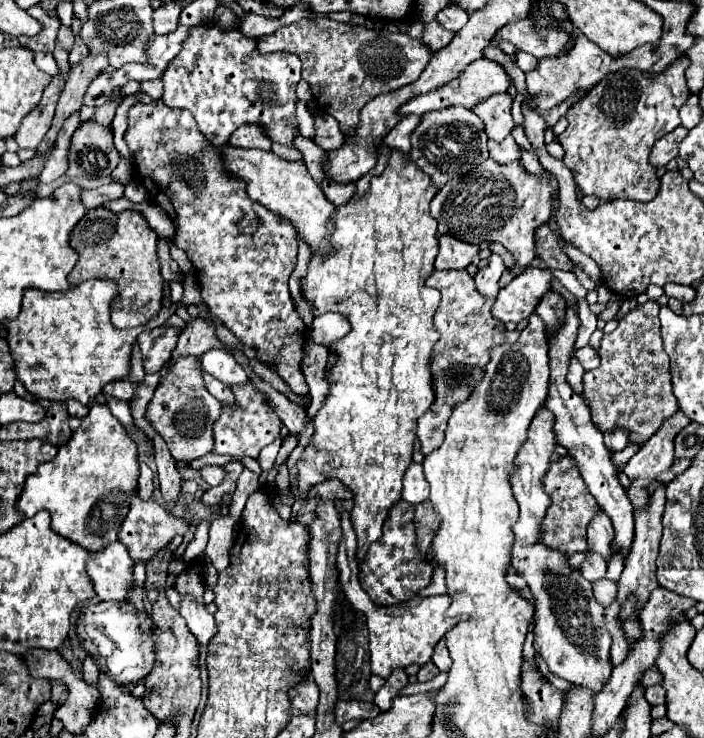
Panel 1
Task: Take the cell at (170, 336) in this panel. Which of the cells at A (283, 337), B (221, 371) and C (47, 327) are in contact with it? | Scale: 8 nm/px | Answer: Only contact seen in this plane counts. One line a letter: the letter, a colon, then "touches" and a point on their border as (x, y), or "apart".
A: apart
B: apart
C: touches (138, 335)

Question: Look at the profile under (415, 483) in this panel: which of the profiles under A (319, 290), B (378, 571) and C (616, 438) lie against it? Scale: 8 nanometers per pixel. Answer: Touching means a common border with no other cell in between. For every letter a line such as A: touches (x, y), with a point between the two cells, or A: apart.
A: touches (402, 480)
B: touches (408, 502)
C: apart

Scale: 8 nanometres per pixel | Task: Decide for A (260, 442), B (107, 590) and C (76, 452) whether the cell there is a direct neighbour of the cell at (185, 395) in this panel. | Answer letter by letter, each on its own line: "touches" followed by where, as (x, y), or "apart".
A: touches (213, 427)
B: apart
C: apart

